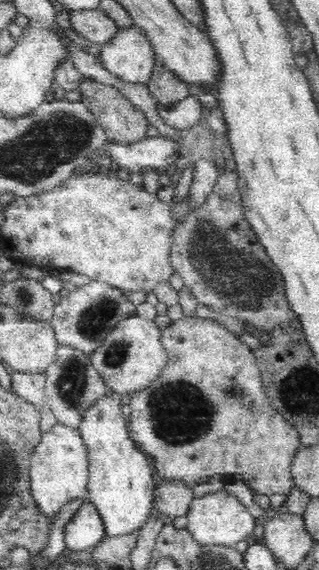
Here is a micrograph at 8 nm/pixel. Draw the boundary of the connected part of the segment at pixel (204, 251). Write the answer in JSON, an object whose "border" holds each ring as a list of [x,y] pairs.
{"border":[[[235,170],[221,174],[208,198],[200,206],[191,208],[185,219],[177,220],[173,225],[170,263],[174,267],[174,272],[182,278],[183,285],[189,287],[197,302],[209,306],[210,310],[219,314],[220,318],[236,317],[270,334],[275,327],[287,325],[298,317],[291,310],[287,300],[282,274],[273,264],[266,249],[259,243],[255,230],[246,220],[242,195],[238,188],[238,173]]]}

